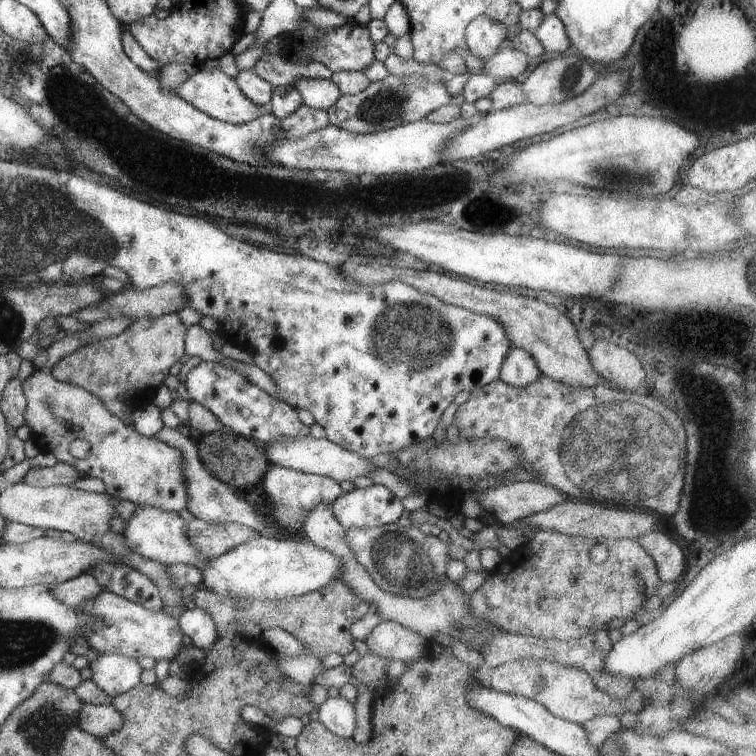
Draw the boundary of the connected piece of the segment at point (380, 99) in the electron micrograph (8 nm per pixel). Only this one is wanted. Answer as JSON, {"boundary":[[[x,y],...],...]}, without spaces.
{"boundary":[[[388,74],[381,80],[370,82],[365,90],[357,94],[341,95],[333,106],[325,109],[329,125],[336,126],[353,134],[374,133],[423,119],[429,112],[447,104],[463,102],[461,93],[451,96],[445,92],[444,82],[427,82],[421,76],[393,76]]]}

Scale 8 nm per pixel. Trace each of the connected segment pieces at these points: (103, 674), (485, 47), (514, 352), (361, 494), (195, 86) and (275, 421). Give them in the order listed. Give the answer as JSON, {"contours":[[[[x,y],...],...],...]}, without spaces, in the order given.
{"contours":[[[[116,654],[99,655],[88,664],[90,679],[109,698],[125,694],[140,682],[141,668],[134,658]]],[[[483,14],[473,18],[463,31],[469,51],[482,60],[497,52],[499,45],[504,42],[505,34],[507,28],[501,22],[495,22]]],[[[510,347],[501,362],[498,379],[509,386],[521,388],[536,380],[539,374],[539,368],[531,354],[520,348]]],[[[371,485],[364,489],[354,488],[338,496],[331,505],[335,520],[347,528],[377,528],[397,522],[405,511],[401,499],[386,486]]],[[[199,68],[191,76],[187,76],[187,80],[183,80],[175,88],[175,94],[180,99],[191,104],[193,108],[221,122],[243,124],[244,122],[255,120],[255,118],[259,118],[263,114],[270,113],[269,103],[259,106],[253,104],[251,100],[247,100],[241,90],[239,90],[237,84],[235,84],[234,79],[227,76],[221,69],[201,70]]],[[[201,361],[187,372],[182,383],[192,401],[209,410],[219,420],[223,429],[231,430],[239,436],[269,444],[279,440],[281,436],[301,438],[309,435],[309,427],[299,422],[299,411],[295,407],[291,408],[285,402],[257,388],[255,384],[249,384],[249,380],[233,368],[211,361]]]]}

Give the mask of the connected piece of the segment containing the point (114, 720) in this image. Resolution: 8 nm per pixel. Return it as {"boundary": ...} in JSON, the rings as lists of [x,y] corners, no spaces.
{"boundary":[[[84,704],[77,710],[76,719],[77,728],[95,738],[101,738],[123,726],[123,717],[110,704]]]}

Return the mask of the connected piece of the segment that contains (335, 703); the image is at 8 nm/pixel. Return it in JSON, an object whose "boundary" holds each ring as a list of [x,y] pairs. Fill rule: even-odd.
{"boundary":[[[327,697],[317,707],[318,721],[333,734],[349,738],[355,728],[354,706],[343,697]]]}

